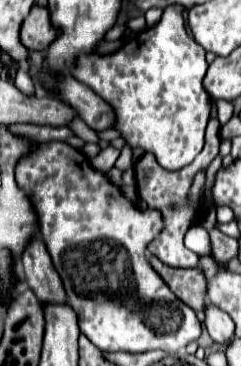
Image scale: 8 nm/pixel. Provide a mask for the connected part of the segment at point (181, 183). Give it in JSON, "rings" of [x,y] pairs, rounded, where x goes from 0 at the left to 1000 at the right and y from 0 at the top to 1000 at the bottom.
{"rings":[[[892,320],[867,325],[851,355],[851,391],[842,413],[817,423],[817,434],[743,462],[743,467],[676,467],[676,456],[651,445],[643,423],[635,418],[602,418],[568,445],[560,445],[560,495],[568,495],[568,516],[577,516],[577,533],[585,544],[627,566],[627,571],[660,571],[676,582],[676,598],[685,598],[685,626],[668,631],[668,642],[618,669],[618,686],[668,708],[685,724],[701,730],[751,730],[751,735],[793,735],[793,730],[817,730],[826,724],[826,697],[809,697],[801,686],[784,686],[768,669],[759,669],[759,648],[776,637],[784,620],[801,620],[809,609],[834,604],[842,593],[842,577],[801,566],[784,555],[784,533],[793,533],[793,500],[809,489],[809,478],[826,467],[851,467],[876,440],[900,429],[909,418],[909,396],[917,396],[917,374],[909,374],[909,358],[917,358],[917,342]]]}

